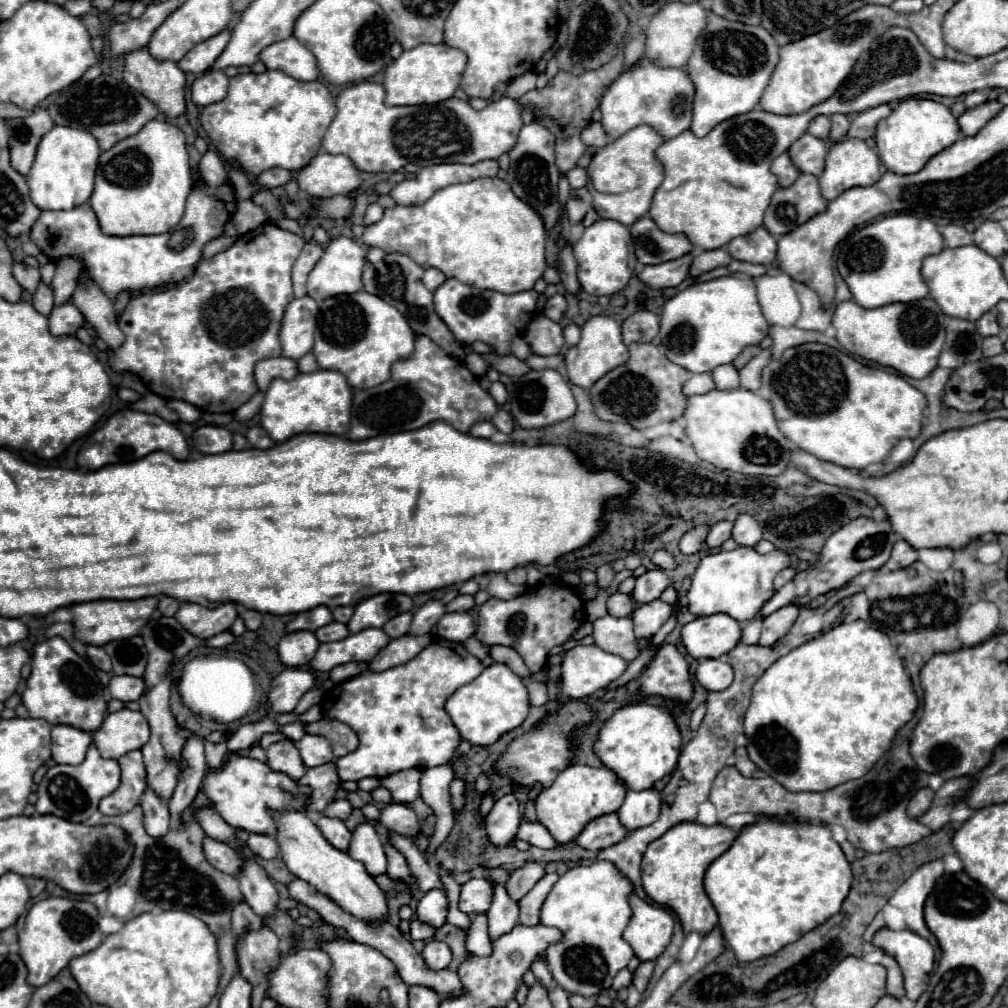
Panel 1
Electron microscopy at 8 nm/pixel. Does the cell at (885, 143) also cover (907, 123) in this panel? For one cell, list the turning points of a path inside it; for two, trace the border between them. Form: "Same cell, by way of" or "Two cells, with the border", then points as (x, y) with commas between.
Same cell, by way of (899, 138)

